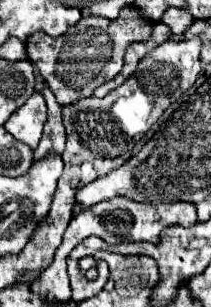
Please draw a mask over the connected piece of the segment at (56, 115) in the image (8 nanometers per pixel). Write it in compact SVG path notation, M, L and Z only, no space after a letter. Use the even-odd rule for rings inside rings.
M44 84L42 90L46 104L48 104L48 120L44 124L44 134L40 140L40 146L34 150L34 160L44 158L48 152L64 152L64 142L66 142L66 132L64 132L64 124L62 124L62 106L56 102L52 90Z

